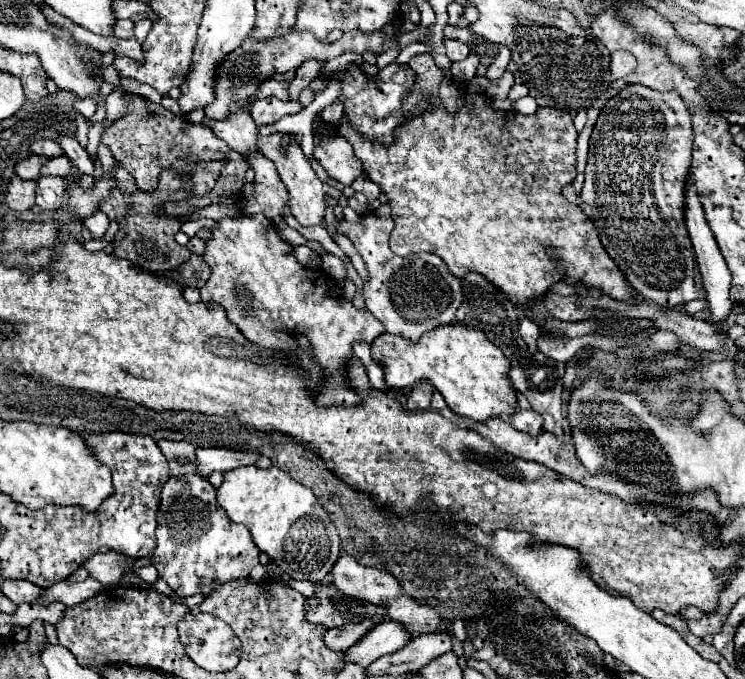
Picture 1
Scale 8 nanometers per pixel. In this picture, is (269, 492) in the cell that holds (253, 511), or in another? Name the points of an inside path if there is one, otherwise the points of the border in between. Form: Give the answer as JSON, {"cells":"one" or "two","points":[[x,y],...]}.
{"cells":"one","points":[[262,502]]}

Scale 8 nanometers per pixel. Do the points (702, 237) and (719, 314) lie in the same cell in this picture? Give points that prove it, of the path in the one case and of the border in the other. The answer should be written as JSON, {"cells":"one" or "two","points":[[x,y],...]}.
{"cells":"one","points":[[716,276]]}

